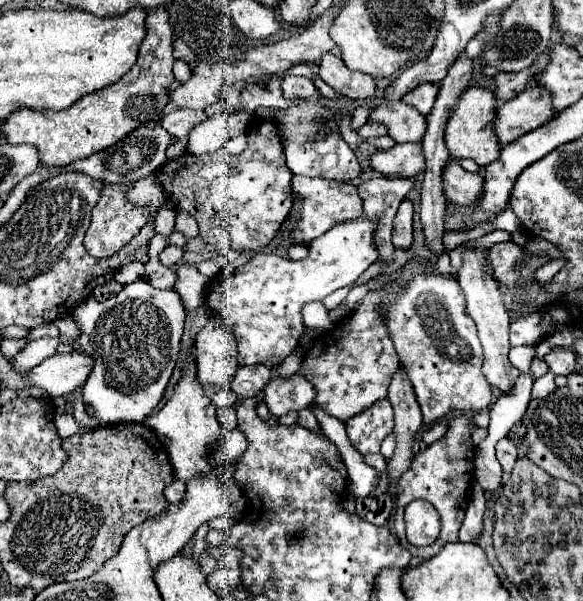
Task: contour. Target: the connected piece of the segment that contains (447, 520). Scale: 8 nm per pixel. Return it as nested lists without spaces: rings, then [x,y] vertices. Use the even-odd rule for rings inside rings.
[[[466,415],[450,419],[446,435],[442,439],[434,441],[432,445],[428,445],[422,453],[418,453],[412,459],[408,471],[402,473],[402,477],[398,481],[398,489],[396,489],[396,519],[394,519],[396,525],[394,527],[396,527],[396,535],[400,539],[400,545],[406,547],[412,555],[430,559],[430,557],[438,555],[438,551],[446,543],[458,541],[460,511],[462,511],[462,521],[464,521],[464,511],[466,511],[466,505],[468,505],[468,493],[470,493],[470,485],[472,485],[472,479],[474,479],[474,443],[470,439],[470,431],[472,429],[474,429],[474,423]],[[414,499],[426,499],[428,503],[432,503],[434,509],[438,511],[440,519],[442,519],[440,537],[434,541],[434,545],[414,547],[404,537],[404,507],[410,501],[414,501]]]

